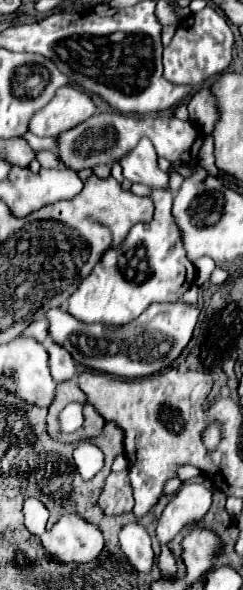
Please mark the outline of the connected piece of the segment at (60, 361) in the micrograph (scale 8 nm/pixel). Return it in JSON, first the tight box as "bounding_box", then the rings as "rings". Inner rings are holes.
{"bounding_box":[47,343,75,383],"rings":[[[51,343],[47,347],[49,353],[49,367],[51,367],[51,377],[61,383],[61,381],[69,381],[75,377],[75,365],[71,361],[71,355],[65,347],[59,347],[57,343]]]}

